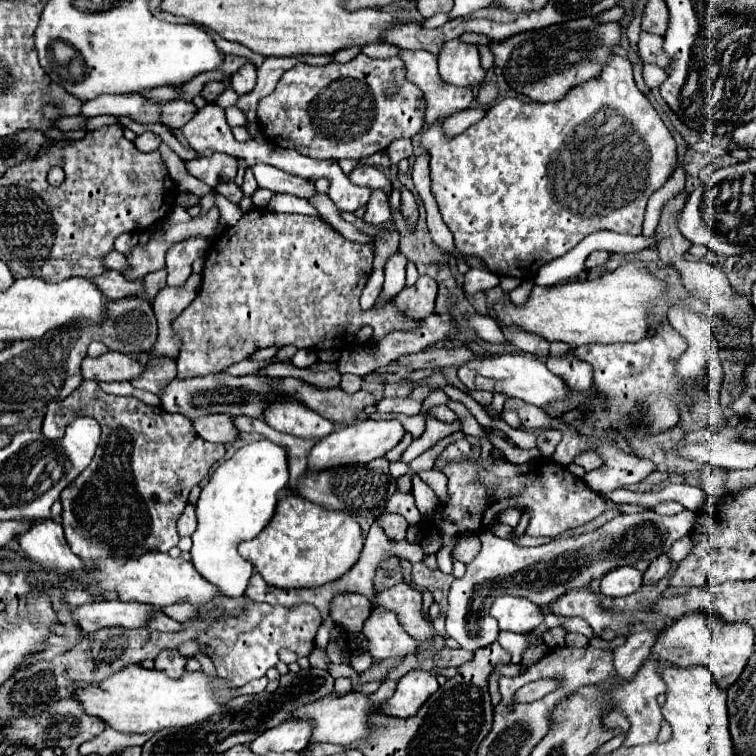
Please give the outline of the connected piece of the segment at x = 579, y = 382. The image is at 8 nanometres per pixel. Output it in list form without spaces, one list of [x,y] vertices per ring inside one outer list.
[[[549,357],[547,359],[549,371],[559,375],[571,391],[587,391],[587,387],[593,387],[593,371],[591,365],[573,359],[573,357]]]

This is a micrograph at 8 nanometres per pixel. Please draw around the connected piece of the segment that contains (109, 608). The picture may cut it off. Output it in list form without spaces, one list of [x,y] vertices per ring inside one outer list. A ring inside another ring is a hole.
[[[99,601],[99,603],[73,607],[71,617],[73,617],[73,623],[85,633],[93,633],[103,627],[139,629],[139,627],[145,627],[149,609],[155,609],[155,607],[145,603]]]

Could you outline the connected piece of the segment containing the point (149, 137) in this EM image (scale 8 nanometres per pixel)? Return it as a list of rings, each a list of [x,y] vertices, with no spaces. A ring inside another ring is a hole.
[[[143,133],[143,135],[137,135],[135,137],[135,141],[133,141],[133,145],[139,149],[139,151],[143,151],[143,153],[151,153],[151,151],[155,151],[155,149],[159,149],[159,145],[161,145],[161,137],[159,135],[155,135],[155,133]]]

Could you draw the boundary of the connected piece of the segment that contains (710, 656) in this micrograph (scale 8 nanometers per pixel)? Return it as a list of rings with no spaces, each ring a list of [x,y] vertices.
[[[685,615],[659,633],[655,645],[651,647],[649,659],[669,661],[677,667],[705,665],[711,669],[717,685],[721,689],[727,689],[731,687],[731,683],[735,683],[735,679],[739,679],[743,667],[747,665],[747,659],[753,655],[753,647],[755,631],[745,621],[725,623],[715,615]]]

